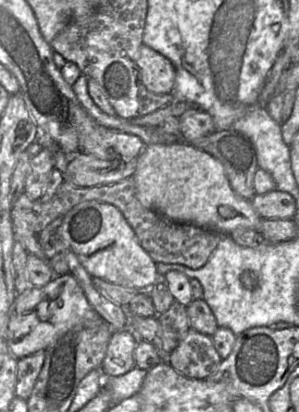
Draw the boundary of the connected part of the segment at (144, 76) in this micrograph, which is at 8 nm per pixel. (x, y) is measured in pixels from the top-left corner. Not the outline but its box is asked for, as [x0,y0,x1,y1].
[136,44,176,94]

